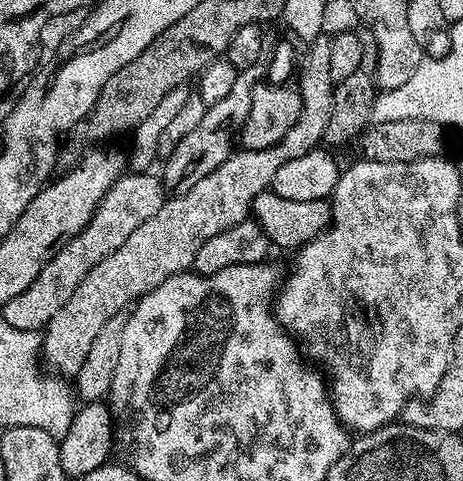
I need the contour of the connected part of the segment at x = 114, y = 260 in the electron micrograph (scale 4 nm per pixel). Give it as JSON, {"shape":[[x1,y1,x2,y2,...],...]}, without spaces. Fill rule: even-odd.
{"shape":[[322,33,308,43,301,55,296,70,296,89,302,101,300,120,288,128,288,136,284,136,284,140,272,144,272,148,235,149,220,168,208,172,208,176,204,176,204,180,197,182,193,188,188,188,188,192,167,197,152,220,144,220,144,224,140,224,140,228,136,228,136,232,132,232,132,236,128,236,116,252,100,260,88,276,80,280,80,288,72,292,72,300,68,300,68,304,52,316,42,334,40,354,45,365,47,362,51,366,47,366,51,371,62,376,78,374,84,360,88,360,88,348,92,348,96,332,104,328,104,323,111,316,126,310,173,274,189,271,194,265,194,253,204,240,212,240,216,232,224,232,251,217,256,196,273,187,280,167,288,164,288,160,296,160,296,156,304,156,304,152,319,149,324,128,328,128,328,116,332,116,336,85,328,65,332,53,330,39,329,33]]}

